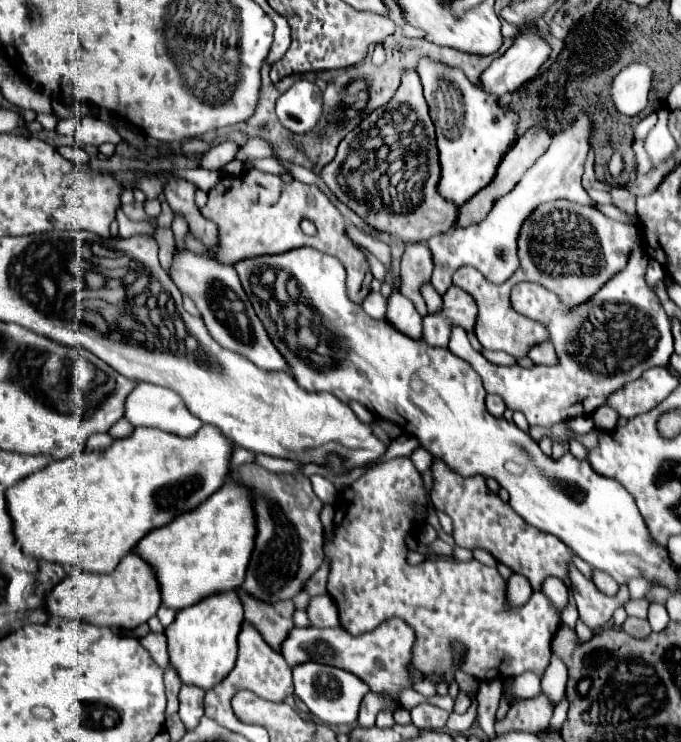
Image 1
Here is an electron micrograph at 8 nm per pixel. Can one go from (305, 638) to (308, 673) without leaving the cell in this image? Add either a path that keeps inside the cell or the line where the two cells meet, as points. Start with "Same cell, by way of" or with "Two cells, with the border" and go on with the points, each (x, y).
Two cells, with the border (292, 668), (308, 661), (316, 661), (316, 663), (339, 667), (364, 681), (370, 688), (370, 692)

